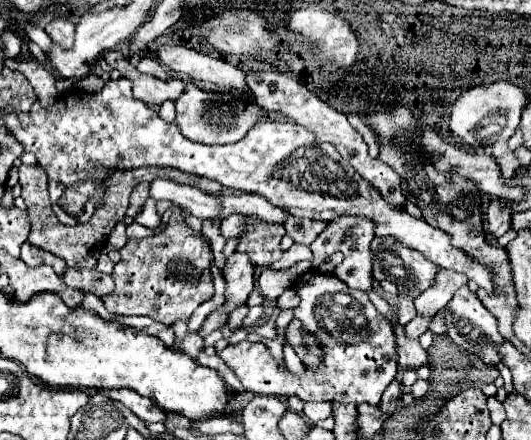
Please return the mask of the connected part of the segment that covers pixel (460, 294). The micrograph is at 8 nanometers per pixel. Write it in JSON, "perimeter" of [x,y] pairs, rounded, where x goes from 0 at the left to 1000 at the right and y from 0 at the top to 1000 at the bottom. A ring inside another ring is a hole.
{"perimeter":[[[879,652],[864,657],[849,680],[849,711],[857,725],[883,725],[895,743],[910,748],[925,780],[944,780],[947,766],[936,757],[936,725],[906,693],[898,670],[891,670]],[[925,720],[925,734],[921,734]]]}

